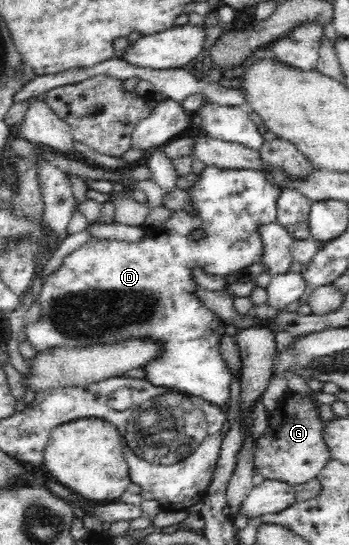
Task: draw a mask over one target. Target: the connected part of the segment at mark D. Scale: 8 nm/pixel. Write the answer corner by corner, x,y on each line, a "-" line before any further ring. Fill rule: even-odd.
207,166
199,176
199,181
193,186
193,188
187,189
191,196
194,212
187,211
173,211
171,218
169,218
161,227
149,229
149,233
144,236
140,242
121,242
119,240
96,240
90,238
83,246
77,248
73,253
65,256
62,260
62,264
51,273
43,282
40,293
38,294
38,300
36,304
29,308
25,316
25,320
21,330
26,334
29,345
33,345
35,354
44,353
57,347
86,347
89,345
98,345
101,342
119,342
119,340
125,340
125,338
131,338
131,336
141,336
141,338
155,338
155,343
161,342
165,348
163,348
163,356
155,362
151,362
149,366
145,366
145,372
147,372
147,380
155,386
165,387
170,391
177,391
184,393
192,397
199,397
219,408
223,409
223,406
229,402
231,396
231,376
232,372
229,370
227,363
220,353
220,338
227,333
230,327
220,318
217,317
211,310
207,309
201,299
197,299
196,290
201,287
194,280
192,275
193,267
200,267
207,271
209,274
217,275
218,277
225,277
228,274
239,274
239,272
245,271
245,268
255,262
260,262
260,258
263,253
263,241
261,241
261,235
259,235
259,228
265,223
275,222
277,214
277,202
279,200
279,194
281,194
281,188
276,183
269,183
265,179
265,175
259,170
231,170
221,169
220,167
-
197,230
203,230
206,235
205,238
197,241
194,238

